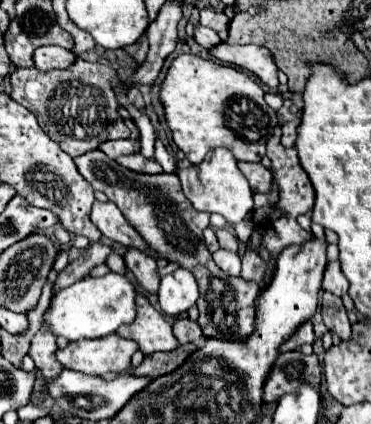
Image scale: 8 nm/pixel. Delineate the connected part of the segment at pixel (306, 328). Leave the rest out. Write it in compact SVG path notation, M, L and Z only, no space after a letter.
M311 319L301 323L301 327L297 327L297 331L281 345L281 351L293 351L293 349L299 349L303 343L309 343L313 345L315 341L315 335L313 335L313 325L311 325Z

